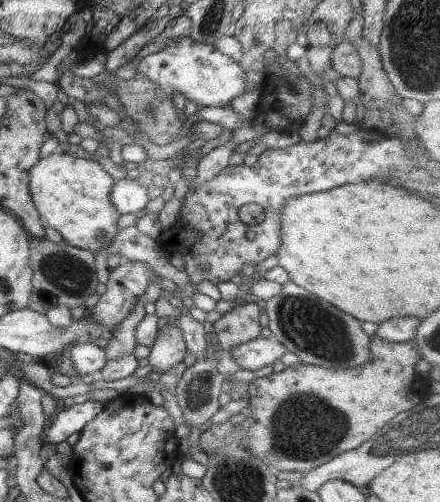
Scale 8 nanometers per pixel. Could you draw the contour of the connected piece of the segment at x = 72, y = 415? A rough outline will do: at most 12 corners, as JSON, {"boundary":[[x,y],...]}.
{"boundary":[[91,400],[57,413],[43,443],[57,445],[80,434],[105,405]]}

